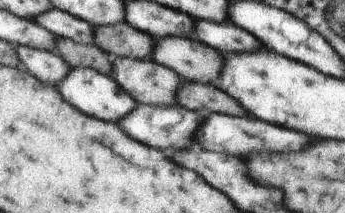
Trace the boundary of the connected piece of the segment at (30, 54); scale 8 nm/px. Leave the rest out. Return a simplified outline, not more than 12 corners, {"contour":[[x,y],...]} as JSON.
{"contour":[[18,46],[26,69],[55,86],[72,67],[56,51]]}

